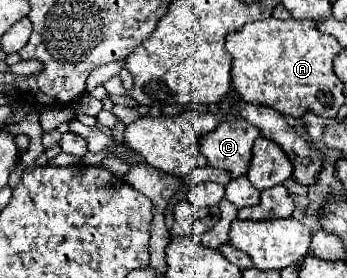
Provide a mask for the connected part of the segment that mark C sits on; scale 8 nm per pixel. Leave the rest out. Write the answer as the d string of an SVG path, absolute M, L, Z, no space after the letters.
M226 120L206 136L202 136L202 154L208 166L230 172L232 178L244 176L250 168L252 144L260 136L260 130L246 120Z

